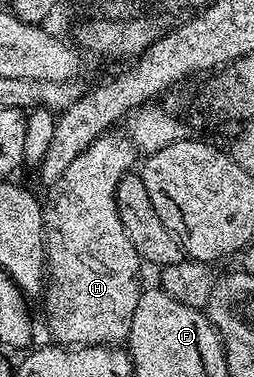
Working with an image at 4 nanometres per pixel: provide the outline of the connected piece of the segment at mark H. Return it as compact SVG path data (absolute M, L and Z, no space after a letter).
M116 133L99 135L85 151L78 153L78 157L74 157L74 161L70 161L66 171L47 188L48 200L45 198L42 203L44 208L44 257L46 260L46 286L42 292L44 319L48 322L49 333L56 338L53 340L60 345L70 347L102 347L105 345L123 344L130 333L130 321L134 321L134 309L138 309L138 297L142 290L142 284L140 284L142 260L140 254L134 249L134 245L130 245L130 237L126 237L126 229L122 229L122 220L118 218L118 205L116 204L116 186L121 177L129 174L137 166L136 155L138 156L138 148L127 134L112 134Z

